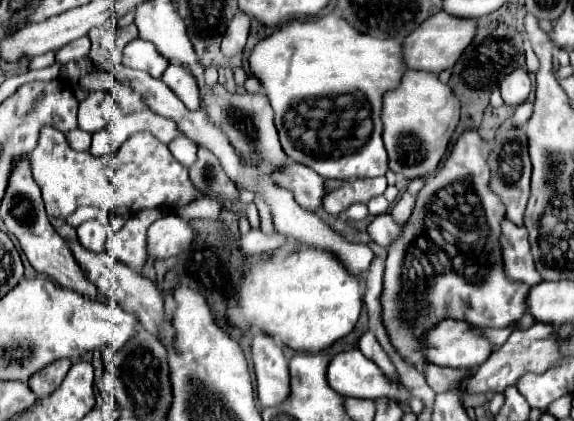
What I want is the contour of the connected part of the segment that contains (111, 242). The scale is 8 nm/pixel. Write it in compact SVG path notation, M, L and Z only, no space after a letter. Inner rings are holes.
M159 208L137 212L119 232L107 238L107 252L131 270L141 272L147 262L147 228L161 216Z

